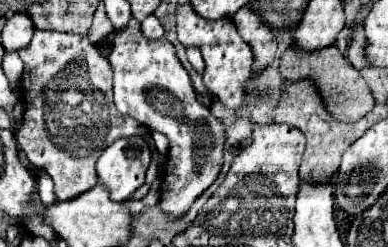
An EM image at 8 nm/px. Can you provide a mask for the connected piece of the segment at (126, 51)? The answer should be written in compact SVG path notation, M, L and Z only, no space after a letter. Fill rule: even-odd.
M132 18L128 28L114 36L108 62L114 70L114 104L118 112L136 118L148 130L166 134L170 140L160 208L168 214L168 220L180 220L192 202L218 178L224 164L226 128L196 100L192 80L178 60L172 42L164 36L148 40L142 36L138 20Z

